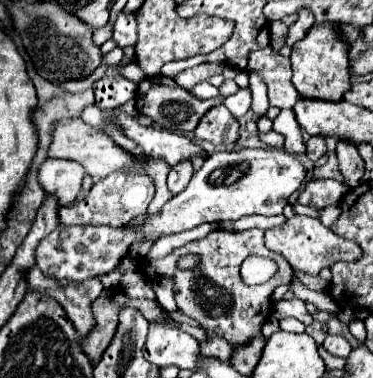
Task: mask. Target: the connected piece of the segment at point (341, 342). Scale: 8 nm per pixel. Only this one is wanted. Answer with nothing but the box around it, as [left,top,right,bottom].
[322,334,352,358]

